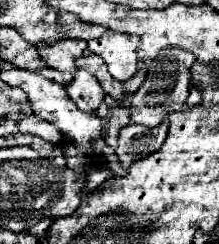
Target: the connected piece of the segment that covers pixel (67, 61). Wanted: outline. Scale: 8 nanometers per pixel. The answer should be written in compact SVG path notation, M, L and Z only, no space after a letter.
M63 38L47 46L43 44L43 46L37 46L37 52L47 62L49 68L55 68L59 72L77 72L75 60L91 54L87 48L87 42L79 38Z

